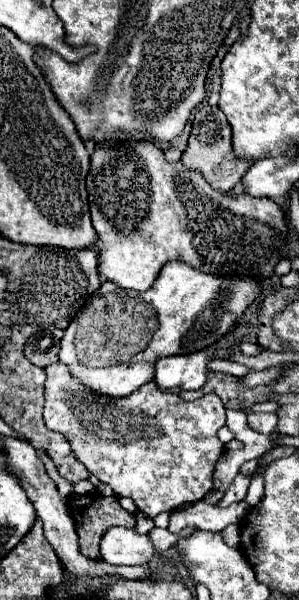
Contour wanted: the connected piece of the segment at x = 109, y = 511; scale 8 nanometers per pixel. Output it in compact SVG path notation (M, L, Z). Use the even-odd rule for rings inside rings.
M77 496L69 498L73 518L79 518L79 550L85 558L101 560L99 542L113 526L135 528L135 516L121 508L115 496Z

